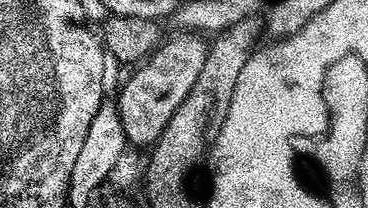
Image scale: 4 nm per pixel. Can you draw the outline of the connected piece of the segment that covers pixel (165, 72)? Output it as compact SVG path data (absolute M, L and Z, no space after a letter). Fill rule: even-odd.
M191 30L158 44L148 57L132 69L125 80L121 93L115 96L115 103L121 114L123 130L130 145L146 144L152 146L163 134L167 122L173 117L179 103L194 86L203 70L209 53L208 41Z

